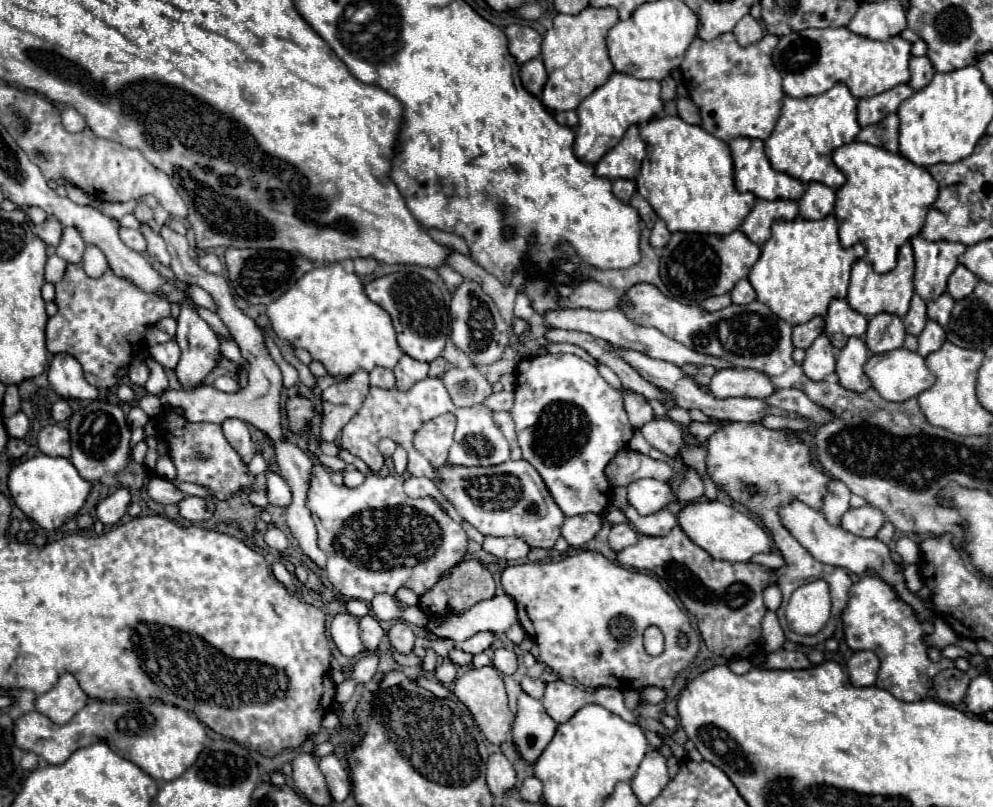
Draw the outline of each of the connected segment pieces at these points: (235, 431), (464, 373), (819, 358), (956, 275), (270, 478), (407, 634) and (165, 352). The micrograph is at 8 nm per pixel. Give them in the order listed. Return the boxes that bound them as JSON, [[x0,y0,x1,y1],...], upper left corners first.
[[221,418,255,465],[443,365,493,407],[801,335,835,381],[947,265,977,301],[267,473,291,505],[387,621,415,655],[149,341,181,369]]

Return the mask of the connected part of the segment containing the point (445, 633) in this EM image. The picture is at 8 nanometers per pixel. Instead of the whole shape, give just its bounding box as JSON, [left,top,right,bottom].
[427,595,517,641]

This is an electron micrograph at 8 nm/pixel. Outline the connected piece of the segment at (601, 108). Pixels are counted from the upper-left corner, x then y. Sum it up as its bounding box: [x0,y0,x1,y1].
[573,73,663,165]

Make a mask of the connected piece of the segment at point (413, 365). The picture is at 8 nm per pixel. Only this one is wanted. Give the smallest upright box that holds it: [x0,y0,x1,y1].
[393,355,429,391]

